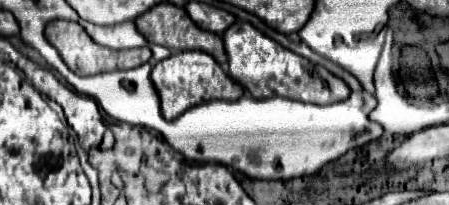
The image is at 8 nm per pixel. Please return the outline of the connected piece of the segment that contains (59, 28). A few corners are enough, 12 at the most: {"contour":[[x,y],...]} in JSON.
{"contour":[[77,22],[45,28],[69,70],[79,76],[131,70],[149,48],[111,50]]}

